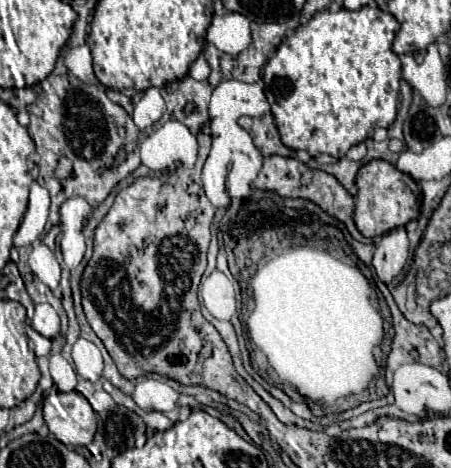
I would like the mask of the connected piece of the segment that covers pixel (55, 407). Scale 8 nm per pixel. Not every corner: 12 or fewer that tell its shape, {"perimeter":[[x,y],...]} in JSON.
{"perimeter":[[77,391],[47,394],[43,418],[65,446],[89,446],[97,414]]}

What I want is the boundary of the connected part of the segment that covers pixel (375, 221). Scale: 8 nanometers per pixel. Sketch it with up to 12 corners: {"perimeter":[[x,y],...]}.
{"perimeter":[[385,160],[357,172],[355,226],[365,238],[419,216],[413,182]]}

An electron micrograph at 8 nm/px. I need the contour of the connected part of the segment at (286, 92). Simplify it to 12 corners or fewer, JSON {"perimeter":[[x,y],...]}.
{"perimeter":[[323,10],[263,70],[291,150],[343,158],[397,116],[399,22]]}

